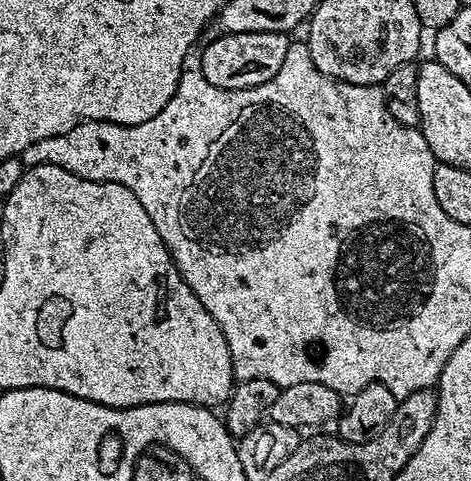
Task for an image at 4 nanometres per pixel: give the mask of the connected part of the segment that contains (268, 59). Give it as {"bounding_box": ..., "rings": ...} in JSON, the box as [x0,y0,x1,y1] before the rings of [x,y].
{"bounding_box":[200,33,291,89],"rings":[[[223,33],[209,42],[211,45],[202,53],[200,68],[204,79],[221,89],[251,89],[260,83],[268,83],[280,67],[284,67],[284,55],[288,55],[291,38],[284,33]]]}

